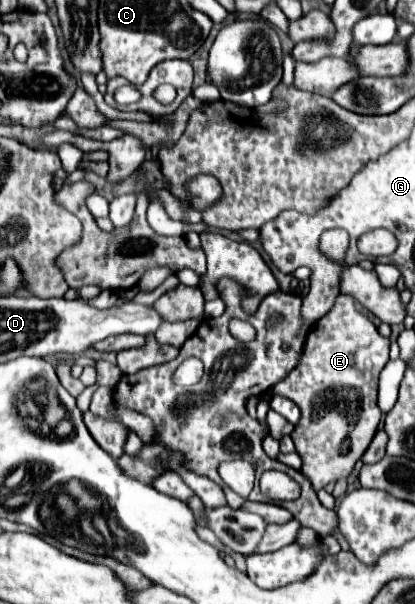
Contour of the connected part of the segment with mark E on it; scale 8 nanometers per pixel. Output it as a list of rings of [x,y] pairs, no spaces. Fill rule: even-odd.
[[[340,294],[334,302],[334,308],[312,326],[302,362],[294,368],[294,372],[278,382],[278,386],[272,388],[274,396],[280,394],[294,400],[302,412],[302,418],[290,436],[296,444],[296,452],[304,462],[302,472],[310,478],[316,490],[324,488],[328,482],[346,478],[372,442],[372,436],[382,416],[378,408],[378,376],[388,362],[388,346],[390,340],[380,336],[376,326],[358,310],[356,302],[350,296]]]

